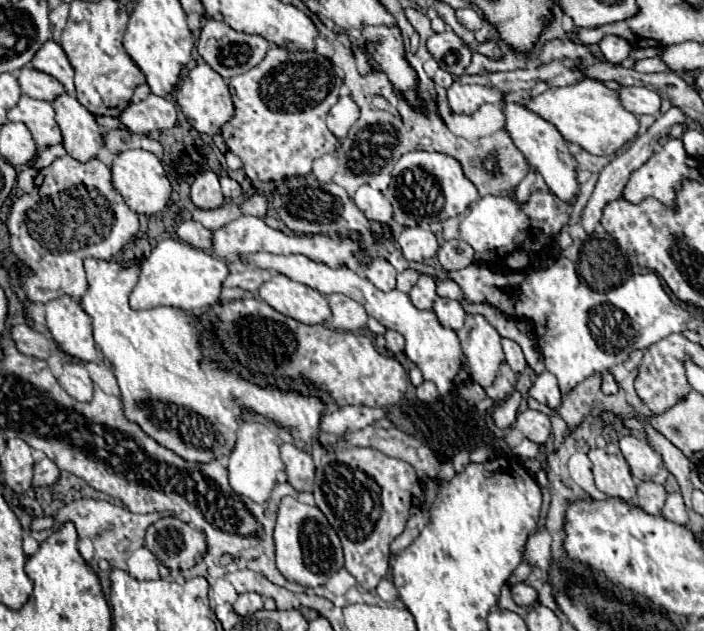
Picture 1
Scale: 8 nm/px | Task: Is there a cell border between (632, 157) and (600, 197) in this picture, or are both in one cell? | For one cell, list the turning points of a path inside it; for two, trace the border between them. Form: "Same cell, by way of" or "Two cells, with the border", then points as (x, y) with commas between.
Same cell, by way of (616, 177)

